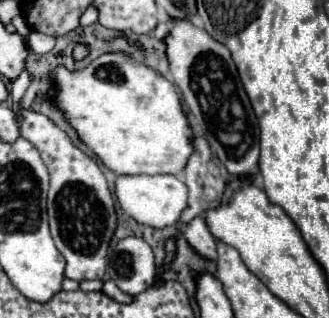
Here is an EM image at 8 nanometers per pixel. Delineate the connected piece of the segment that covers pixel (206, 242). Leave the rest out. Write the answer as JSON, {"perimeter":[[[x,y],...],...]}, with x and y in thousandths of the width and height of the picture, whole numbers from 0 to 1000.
{"perimeter":[[[590,682],[565,720],[559,720],[559,752],[571,758],[571,770],[620,814],[632,821],[657,821],[657,752],[644,745],[644,733],[626,714],[620,682]]]}

